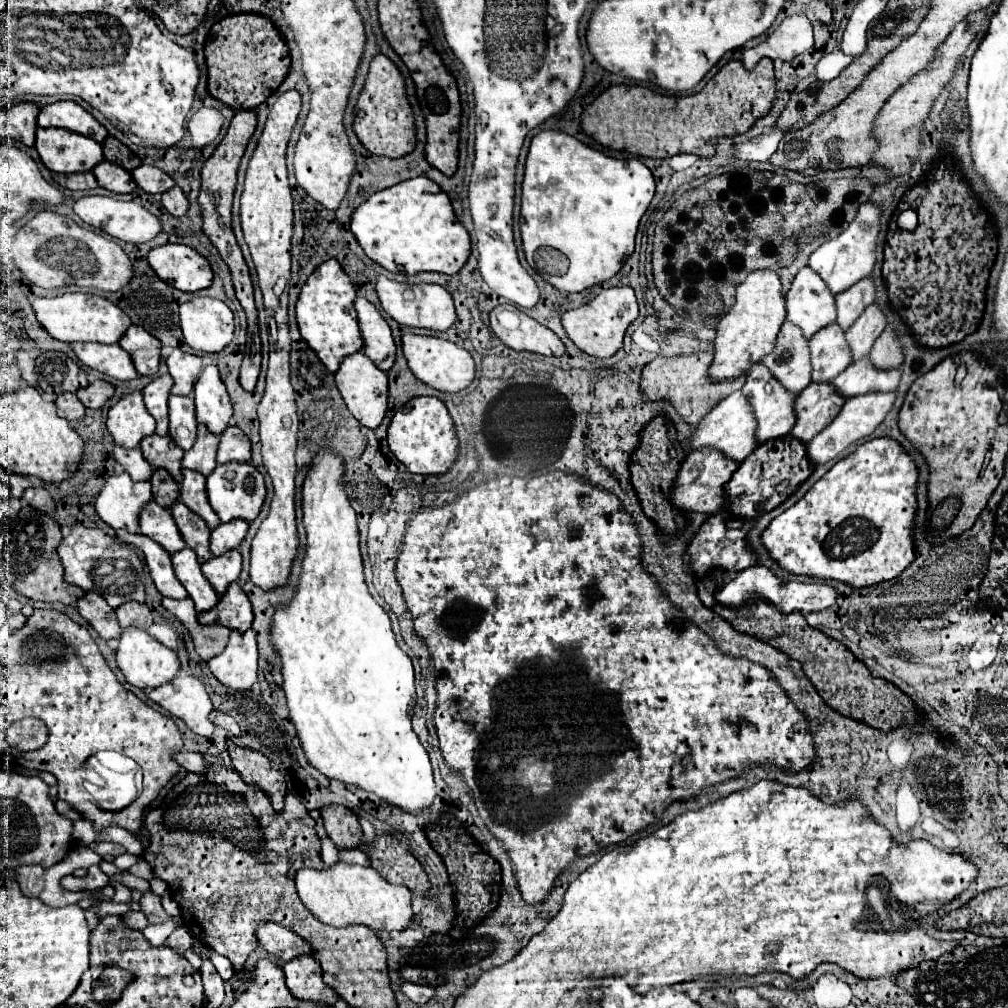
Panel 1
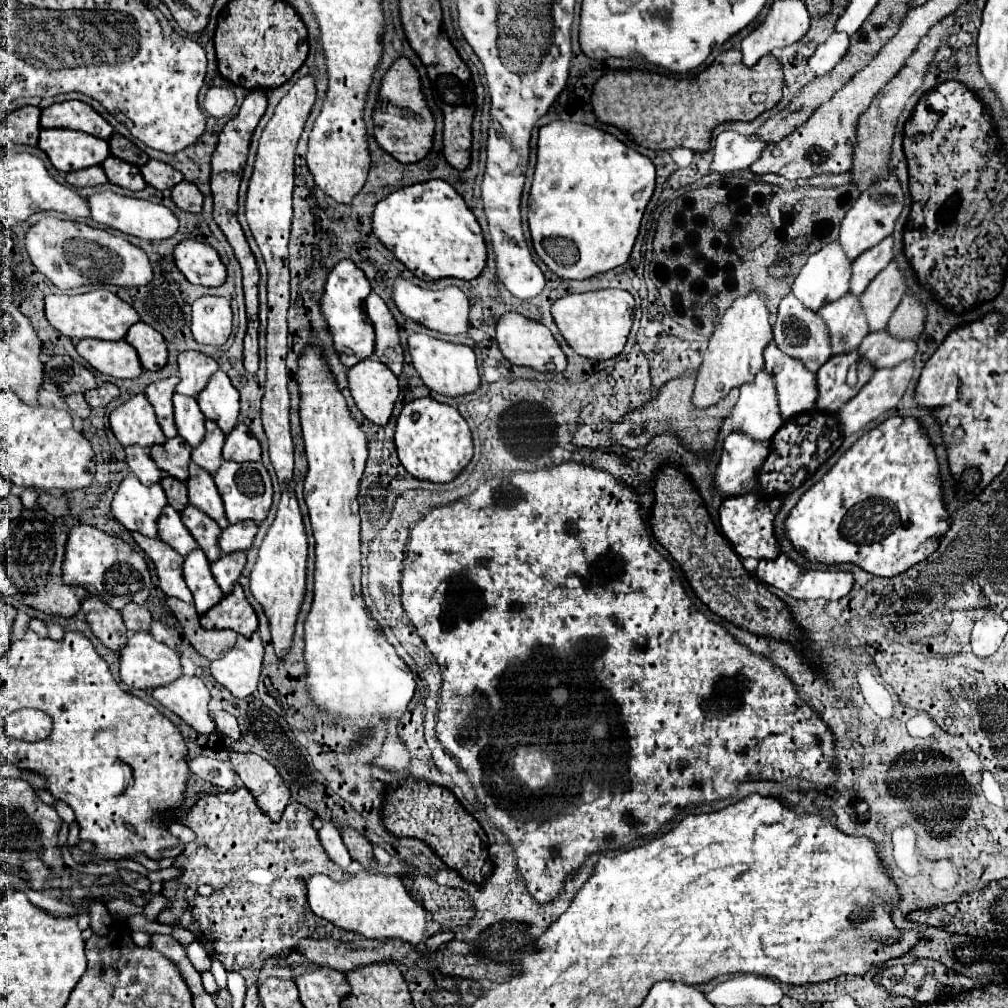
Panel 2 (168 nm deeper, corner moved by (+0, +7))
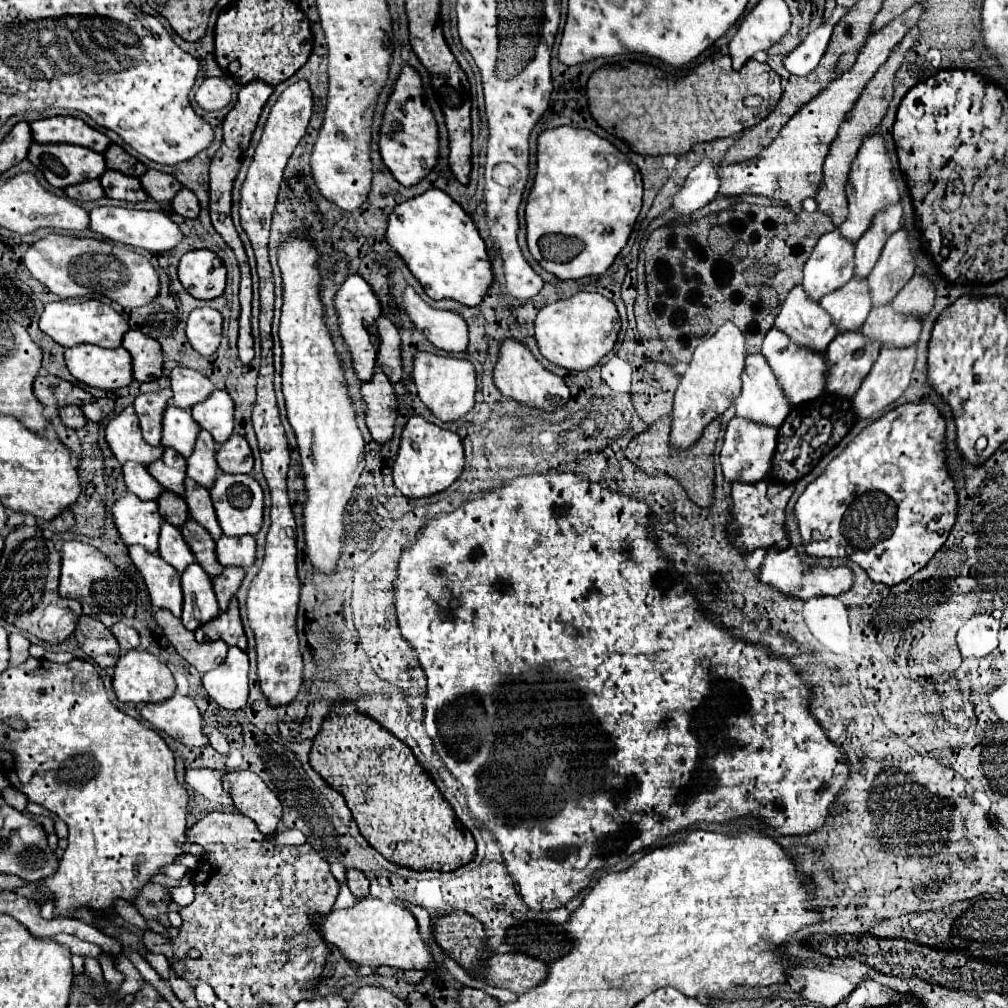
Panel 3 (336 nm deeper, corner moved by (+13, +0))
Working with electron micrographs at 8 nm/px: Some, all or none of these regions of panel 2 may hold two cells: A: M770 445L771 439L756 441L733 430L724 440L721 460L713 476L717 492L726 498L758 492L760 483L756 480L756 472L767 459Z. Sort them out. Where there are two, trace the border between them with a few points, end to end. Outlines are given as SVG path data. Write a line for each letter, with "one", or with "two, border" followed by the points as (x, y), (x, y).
A: one

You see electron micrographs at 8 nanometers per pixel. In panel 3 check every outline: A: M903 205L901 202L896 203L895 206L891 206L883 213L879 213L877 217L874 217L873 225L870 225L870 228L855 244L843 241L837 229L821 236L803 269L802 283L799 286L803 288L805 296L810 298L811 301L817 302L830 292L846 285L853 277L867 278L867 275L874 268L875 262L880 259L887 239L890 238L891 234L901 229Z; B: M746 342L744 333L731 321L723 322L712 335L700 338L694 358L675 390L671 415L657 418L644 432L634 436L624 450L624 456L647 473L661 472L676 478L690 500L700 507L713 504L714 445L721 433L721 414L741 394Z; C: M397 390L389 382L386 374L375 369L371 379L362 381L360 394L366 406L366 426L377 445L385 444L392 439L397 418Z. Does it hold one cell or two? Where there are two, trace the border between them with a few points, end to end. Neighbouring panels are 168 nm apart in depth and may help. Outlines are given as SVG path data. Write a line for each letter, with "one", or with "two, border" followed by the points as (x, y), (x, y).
A: two, border (854, 244), (853, 260), (853, 276)
B: two, border (671, 415), (669, 441), (677, 447), (692, 445), (702, 430), (716, 416), (720, 416)
C: one

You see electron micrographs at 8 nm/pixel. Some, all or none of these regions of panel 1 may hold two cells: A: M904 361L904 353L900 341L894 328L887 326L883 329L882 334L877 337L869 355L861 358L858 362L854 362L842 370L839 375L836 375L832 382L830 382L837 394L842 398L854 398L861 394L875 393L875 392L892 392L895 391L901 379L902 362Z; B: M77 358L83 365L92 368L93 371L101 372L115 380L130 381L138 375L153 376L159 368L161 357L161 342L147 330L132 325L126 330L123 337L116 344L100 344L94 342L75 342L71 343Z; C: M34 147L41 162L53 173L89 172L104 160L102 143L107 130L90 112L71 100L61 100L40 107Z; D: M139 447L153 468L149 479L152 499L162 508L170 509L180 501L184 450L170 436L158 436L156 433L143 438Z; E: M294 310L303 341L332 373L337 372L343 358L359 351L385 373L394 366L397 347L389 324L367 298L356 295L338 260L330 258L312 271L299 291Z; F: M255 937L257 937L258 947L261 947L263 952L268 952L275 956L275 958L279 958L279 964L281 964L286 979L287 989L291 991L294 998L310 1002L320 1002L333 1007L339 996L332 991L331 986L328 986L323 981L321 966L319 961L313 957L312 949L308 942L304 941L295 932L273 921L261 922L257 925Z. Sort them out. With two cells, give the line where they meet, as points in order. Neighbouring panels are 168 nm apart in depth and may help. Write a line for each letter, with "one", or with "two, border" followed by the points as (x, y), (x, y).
A: two, border (868, 356), (870, 363), (877, 369), (900, 369)
B: two, border (118, 343), (132, 359), (132, 364), (138, 374)
C: two, border (38, 127), (62, 127), (87, 135), (101, 143)
D: two, border (153, 469), (163, 468), (178, 484)
E: two, border (356, 295), (353, 300), (353, 307), (362, 340), (360, 350)
F: two, border (311, 954), (303, 953), (281, 964)

